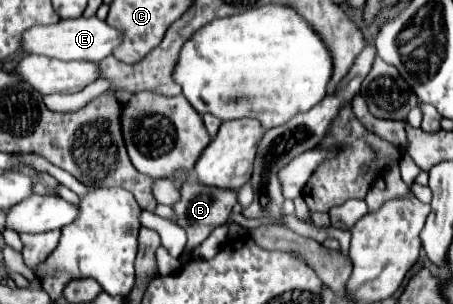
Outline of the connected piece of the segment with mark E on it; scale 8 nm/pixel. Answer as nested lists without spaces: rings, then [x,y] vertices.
[[[97,16],[91,18],[73,18],[59,20],[51,26],[35,26],[23,34],[23,52],[27,54],[43,54],[59,60],[93,60],[101,62],[105,56],[111,56],[113,50],[123,42],[123,32],[109,26],[105,20]]]

